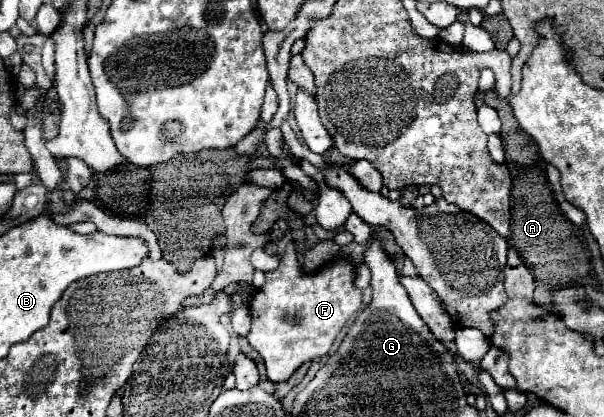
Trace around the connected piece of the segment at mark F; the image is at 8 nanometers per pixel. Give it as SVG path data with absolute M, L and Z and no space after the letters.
M288 243L280 265L266 273L266 283L250 299L252 327L246 339L264 359L272 383L286 381L302 363L330 351L336 335L362 305L362 291L354 279L356 265L344 255L334 257L316 271L302 271L296 243Z

